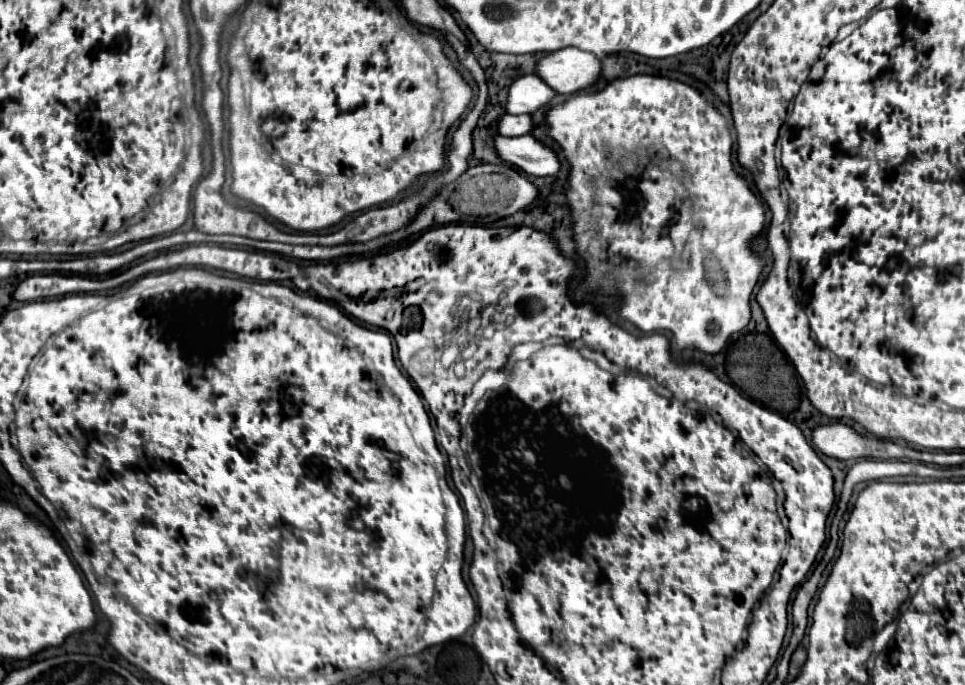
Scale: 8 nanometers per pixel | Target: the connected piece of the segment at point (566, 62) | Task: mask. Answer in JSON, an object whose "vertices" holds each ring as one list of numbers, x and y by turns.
{"vertices":[[564,48,542,56,536,64,536,76,558,94,576,94,598,80,600,62,594,54]]}

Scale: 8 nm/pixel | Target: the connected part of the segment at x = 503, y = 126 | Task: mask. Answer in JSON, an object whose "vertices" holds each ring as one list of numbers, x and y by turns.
{"vertices":[[504,114,498,122,500,136,522,136,522,134,528,134,530,130,532,130,530,114,520,114,520,116]]}

